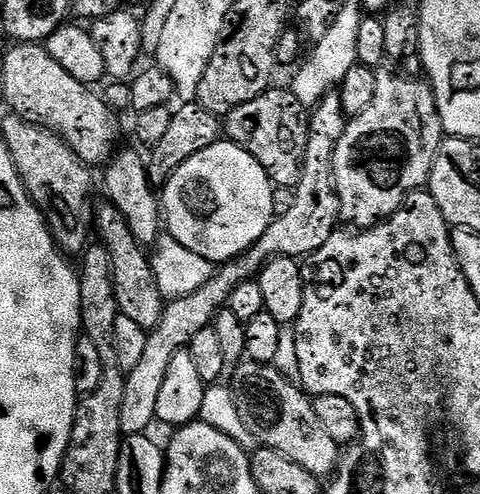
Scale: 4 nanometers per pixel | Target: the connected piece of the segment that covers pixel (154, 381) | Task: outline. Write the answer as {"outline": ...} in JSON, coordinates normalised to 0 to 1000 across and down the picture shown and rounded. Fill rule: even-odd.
{"outline":[[[706,188],[681,190],[646,227],[638,316],[633,318],[633,338],[625,350],[625,366],[617,385],[613,421],[604,421],[604,429],[596,429],[596,437],[569,445],[554,462],[550,476],[510,514],[502,514],[496,522],[485,522],[479,530],[465,532],[444,553],[442,563],[429,567],[429,575],[421,575],[421,583],[413,583],[413,591],[396,591],[396,599],[385,603],[356,605],[344,617],[338,632],[338,648],[313,670],[304,688],[304,715],[296,719],[296,729],[290,737],[279,743],[279,753],[271,753],[258,767],[263,796],[254,802],[252,881],[298,879],[315,872],[313,866],[321,862],[325,836],[329,834],[329,800],[338,787],[338,777],[346,771],[346,753],[354,745],[354,729],[363,729],[363,713],[385,706],[392,692],[404,688],[410,672],[421,672],[421,664],[442,660],[448,654],[450,634],[473,621],[479,591],[488,591],[488,583],[496,583],[496,575],[531,565],[540,557],[542,545],[548,543],[550,532],[560,530],[565,522],[590,518],[619,526],[631,524],[635,518],[652,514],[663,502],[671,502],[671,494],[679,494],[679,486],[688,486],[688,478],[702,472],[704,457],[700,457],[700,447],[710,447],[713,435],[708,429],[708,407],[700,395],[696,356],[692,354],[692,326],[696,324],[696,304],[704,300],[704,283],[713,283],[723,255],[725,237],[717,233]]]}

